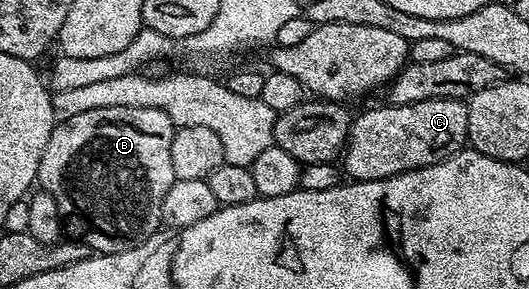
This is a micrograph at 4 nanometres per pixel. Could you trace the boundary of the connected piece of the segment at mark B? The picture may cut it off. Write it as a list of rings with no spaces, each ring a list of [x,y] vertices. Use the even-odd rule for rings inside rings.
[[[94,108],[92,112],[82,112],[80,116],[71,116],[58,121],[51,132],[51,140],[47,140],[43,148],[43,160],[39,160],[37,182],[40,189],[55,196],[55,204],[59,204],[64,233],[70,239],[87,244],[99,254],[127,252],[154,237],[162,229],[163,196],[167,196],[167,188],[171,188],[171,184],[175,181],[175,168],[171,168],[171,140],[174,129],[173,121],[165,112],[159,112],[159,108]]]

